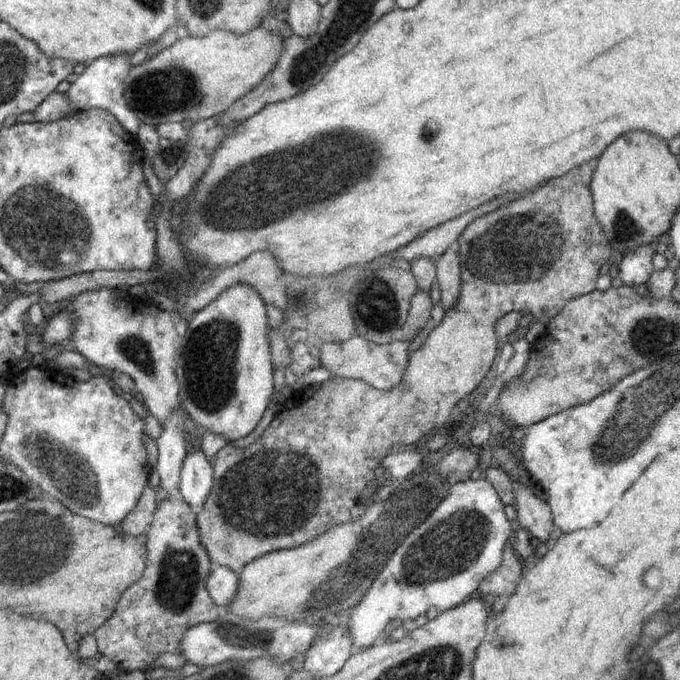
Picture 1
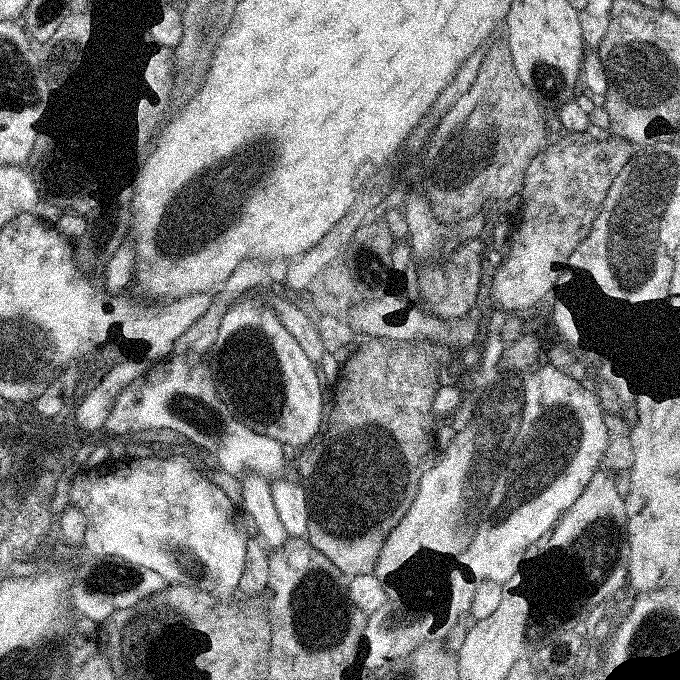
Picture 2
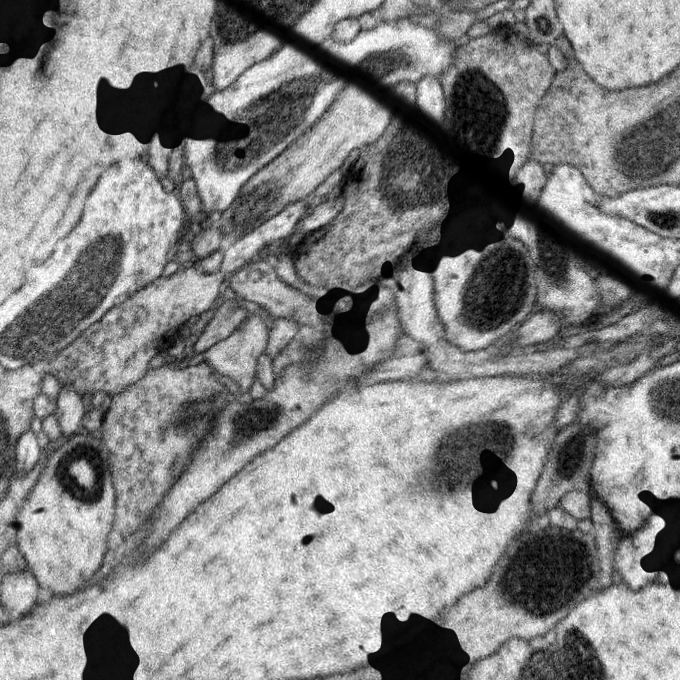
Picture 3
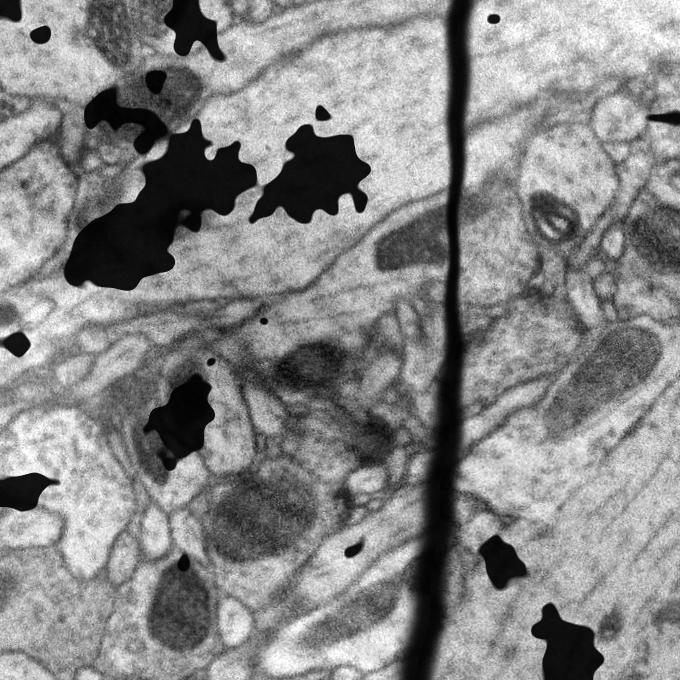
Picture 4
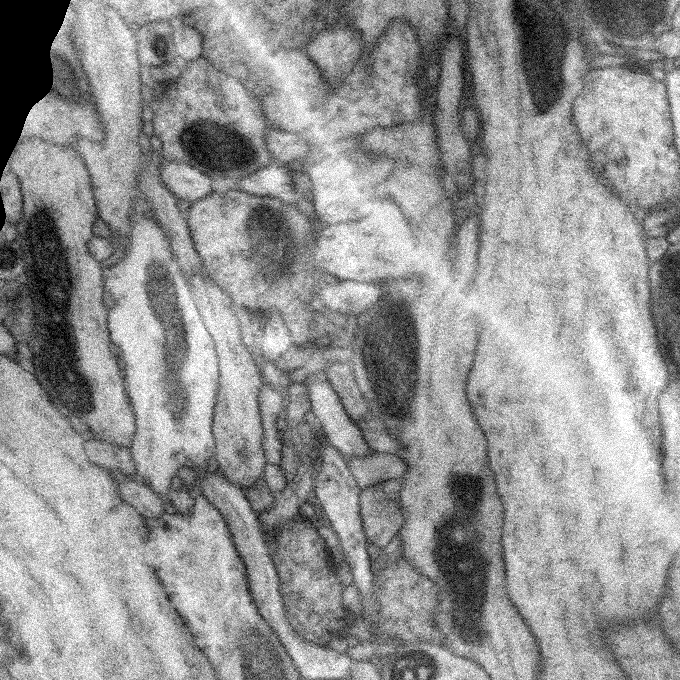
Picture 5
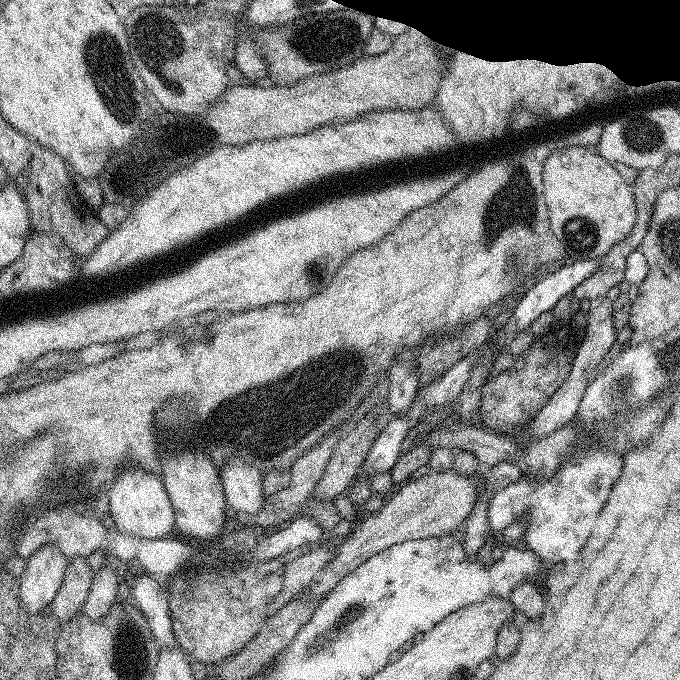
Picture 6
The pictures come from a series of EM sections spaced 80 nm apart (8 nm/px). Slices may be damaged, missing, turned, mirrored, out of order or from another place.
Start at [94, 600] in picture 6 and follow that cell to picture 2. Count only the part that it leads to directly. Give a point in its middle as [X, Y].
[259, 501]

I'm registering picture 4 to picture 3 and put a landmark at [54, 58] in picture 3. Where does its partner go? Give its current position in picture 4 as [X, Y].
[609, 604]

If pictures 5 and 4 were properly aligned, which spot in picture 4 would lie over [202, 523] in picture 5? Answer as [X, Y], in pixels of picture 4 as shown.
[484, 473]

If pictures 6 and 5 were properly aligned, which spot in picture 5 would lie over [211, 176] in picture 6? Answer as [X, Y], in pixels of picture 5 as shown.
[647, 352]

